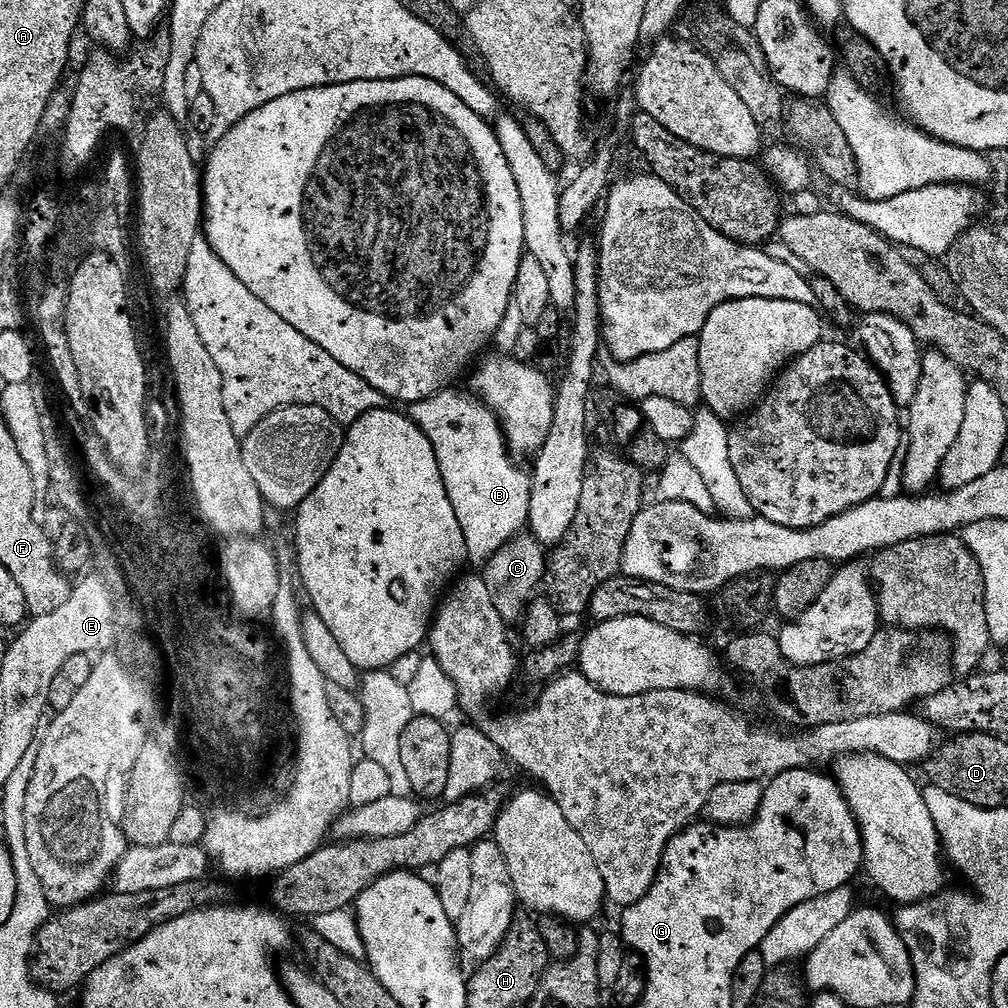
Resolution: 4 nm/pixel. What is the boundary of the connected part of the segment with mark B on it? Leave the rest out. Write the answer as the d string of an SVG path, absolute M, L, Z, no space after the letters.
M456 390L436 392L430 398L419 400L417 404L411 405L410 415L422 434L430 438L430 446L434 446L450 506L454 506L454 514L458 514L458 526L462 526L462 534L466 538L468 560L480 566L495 552L502 550L502 546L506 546L515 536L525 531L530 510L532 478L525 469L523 472L516 465L519 463L508 451L508 441L504 439L504 432L496 421L496 415L475 396L463 396L460 392L452 391Z

